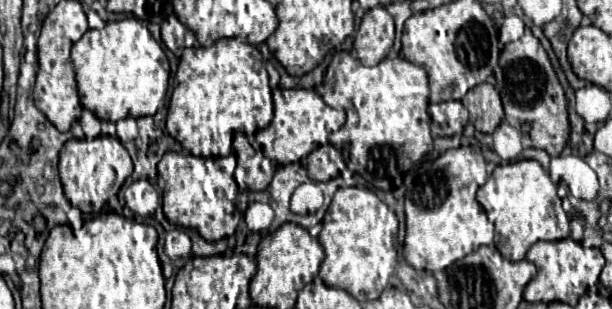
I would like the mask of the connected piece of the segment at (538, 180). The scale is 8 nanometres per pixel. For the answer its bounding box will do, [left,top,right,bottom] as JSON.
[476,160,570,260]

